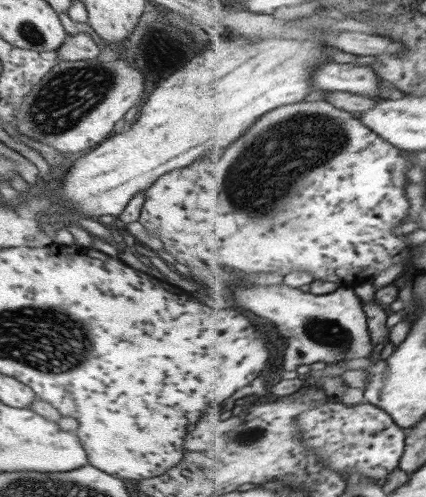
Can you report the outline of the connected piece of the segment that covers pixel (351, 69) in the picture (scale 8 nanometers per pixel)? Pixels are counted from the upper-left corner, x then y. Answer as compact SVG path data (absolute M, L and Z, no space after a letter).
M330 61L320 65L313 74L316 89L322 91L350 92L374 98L380 97L382 79L374 68L355 63Z

